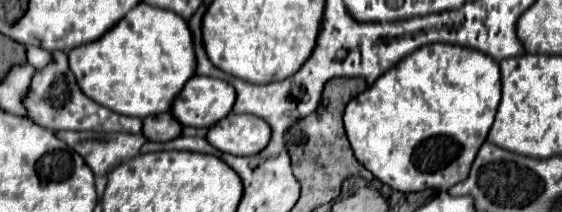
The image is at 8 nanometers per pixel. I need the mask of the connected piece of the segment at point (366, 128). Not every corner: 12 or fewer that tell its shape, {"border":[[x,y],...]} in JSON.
{"border":[[408,54],[346,106],[354,156],[400,192],[468,178],[500,68]]}

